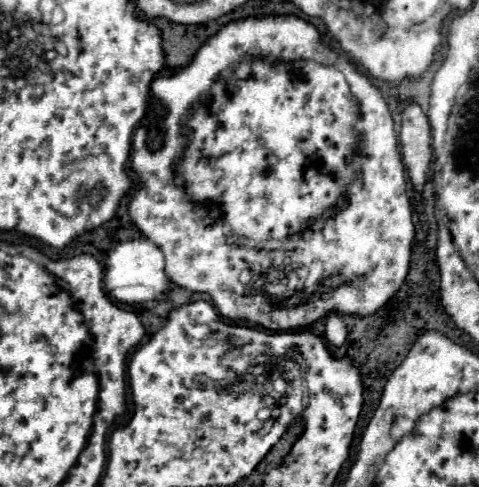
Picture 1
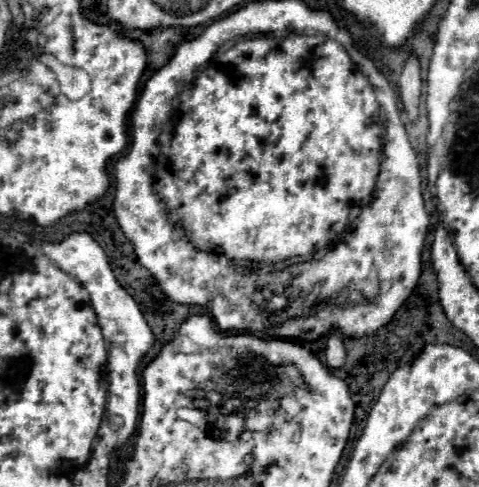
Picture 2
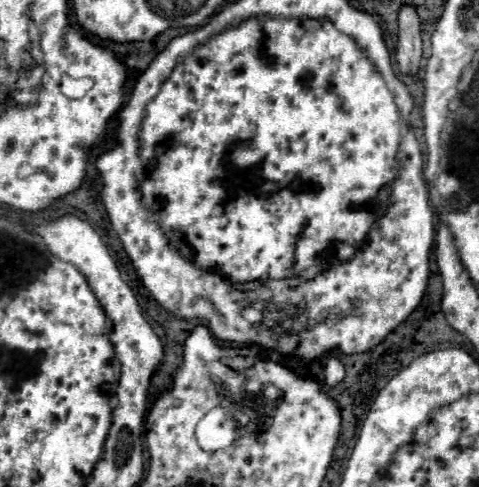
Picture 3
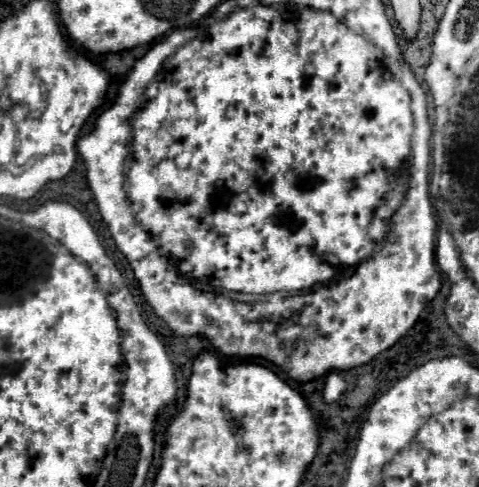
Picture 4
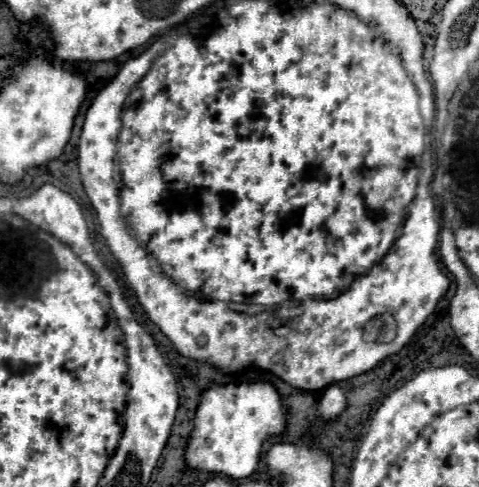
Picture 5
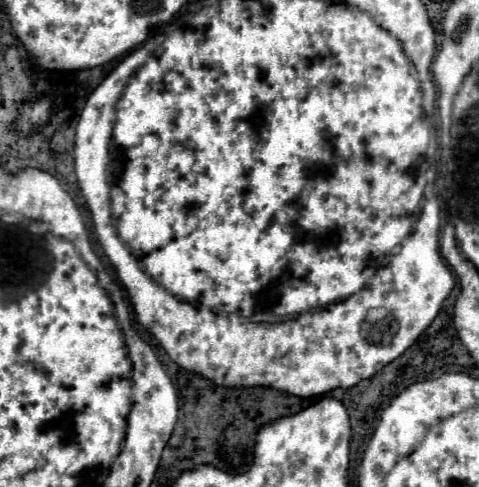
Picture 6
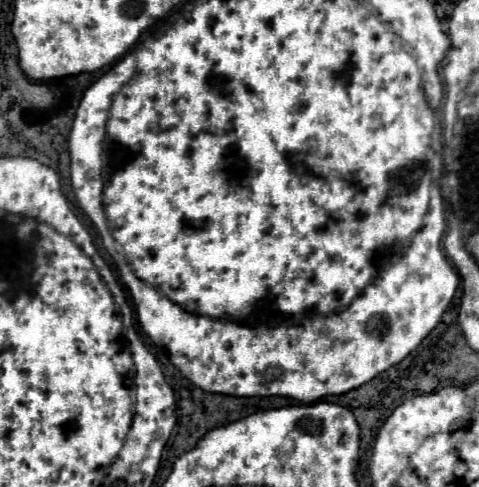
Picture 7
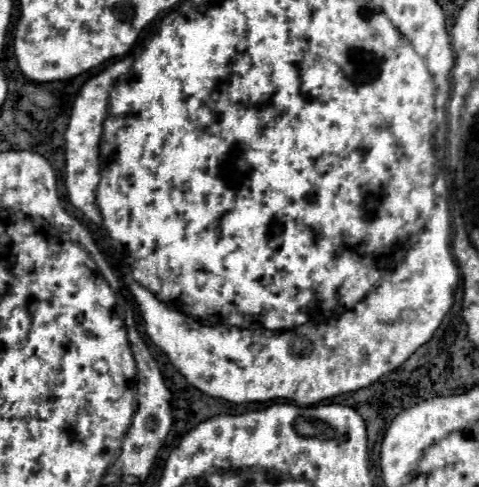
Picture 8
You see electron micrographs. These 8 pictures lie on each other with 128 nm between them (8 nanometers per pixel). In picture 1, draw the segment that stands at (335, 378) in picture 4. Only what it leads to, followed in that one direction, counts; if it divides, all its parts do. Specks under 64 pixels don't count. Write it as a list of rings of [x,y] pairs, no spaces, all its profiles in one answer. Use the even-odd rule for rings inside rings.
[[[330,314],[326,318],[326,342],[330,348],[342,348],[348,338],[348,328],[340,314]]]

